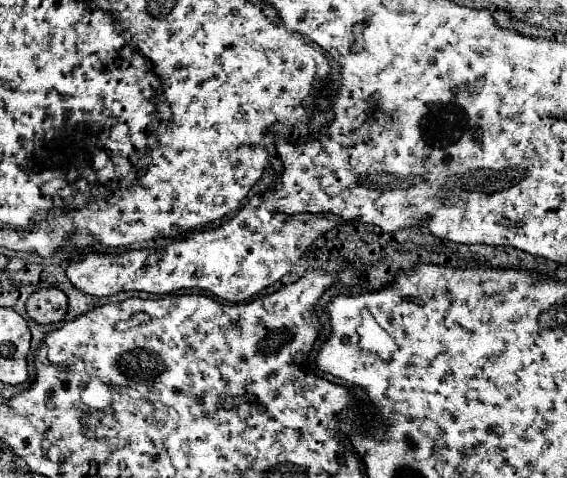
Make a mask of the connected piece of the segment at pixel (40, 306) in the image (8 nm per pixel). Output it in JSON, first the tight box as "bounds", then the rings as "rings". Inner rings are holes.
{"bounds":[27,287,67,325],"rings":[[[57,287],[39,289],[27,299],[27,313],[33,321],[47,325],[57,323],[67,313],[67,295]]]}

